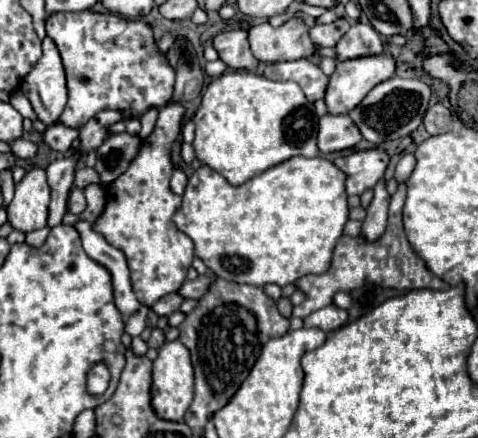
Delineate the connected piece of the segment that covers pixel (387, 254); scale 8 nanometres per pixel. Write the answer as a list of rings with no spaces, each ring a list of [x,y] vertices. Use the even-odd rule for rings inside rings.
[[[399,183],[395,195],[391,197],[391,205],[389,205],[389,225],[385,235],[375,241],[375,243],[365,243],[359,241],[357,237],[349,237],[343,235],[333,251],[333,259],[331,259],[331,267],[321,273],[321,275],[305,275],[301,277],[295,285],[297,289],[301,289],[307,297],[301,305],[293,307],[293,317],[301,317],[305,319],[307,315],[311,315],[313,311],[327,307],[333,303],[335,293],[339,291],[353,291],[359,289],[368,283],[382,285],[383,288],[399,289],[399,291],[411,291],[411,289],[445,289],[447,285],[437,279],[431,271],[425,269],[423,261],[413,253],[405,231],[403,231],[403,223],[401,223],[401,209],[405,203],[405,183]]]

